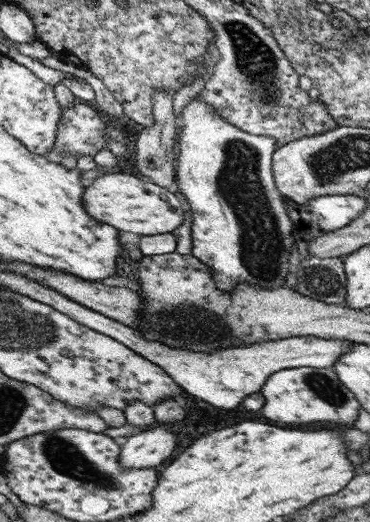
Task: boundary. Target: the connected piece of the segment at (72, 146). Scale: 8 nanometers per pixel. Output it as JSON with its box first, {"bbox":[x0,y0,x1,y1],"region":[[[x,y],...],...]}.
{"bbox":[45,102,125,163],"region":[[[76,102],[70,108],[61,107],[61,120],[59,120],[59,126],[57,126],[55,146],[45,156],[49,161],[54,163],[61,163],[66,154],[72,154],[77,159],[85,155],[95,156],[102,148],[109,148],[109,141],[121,141],[121,143],[125,143],[123,142],[123,138],[125,138],[125,134],[121,130],[114,129],[107,132],[107,128],[101,117],[87,103]]]}

